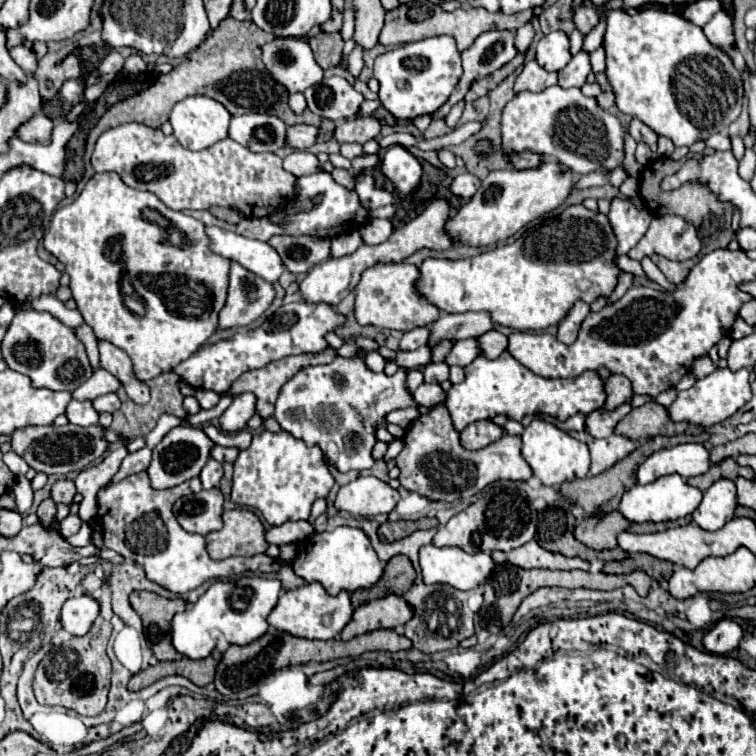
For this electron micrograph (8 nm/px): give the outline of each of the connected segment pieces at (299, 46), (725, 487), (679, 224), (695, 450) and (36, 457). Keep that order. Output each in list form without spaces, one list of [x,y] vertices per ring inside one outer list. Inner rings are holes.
[[[314,27],[308,37],[276,37],[262,45],[262,63],[266,71],[288,93],[298,93],[320,83],[324,69],[316,63],[308,43],[308,39],[318,33],[320,27]]]
[[[720,479],[704,491],[704,499],[692,513],[692,519],[702,529],[716,531],[734,517],[736,505],[738,505],[738,501],[736,501],[734,481]]]
[[[676,215],[654,217],[650,229],[642,237],[642,241],[628,253],[632,259],[642,259],[644,255],[658,253],[666,259],[684,261],[696,257],[700,251],[700,239],[692,223],[684,223],[684,219],[676,219]]]
[[[682,443],[652,453],[638,469],[638,483],[652,483],[660,475],[678,473],[684,479],[710,469],[710,451],[702,443]]]
[[[48,425],[48,427],[24,427],[12,433],[12,451],[18,453],[32,469],[48,475],[66,475],[70,471],[82,471],[94,459],[98,459],[108,443],[102,439],[102,427],[76,427],[76,425]]]

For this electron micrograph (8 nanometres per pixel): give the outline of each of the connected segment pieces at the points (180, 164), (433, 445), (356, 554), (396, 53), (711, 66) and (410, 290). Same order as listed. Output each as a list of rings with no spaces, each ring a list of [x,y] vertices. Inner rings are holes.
[[[124,123],[104,131],[98,137],[92,153],[92,167],[96,173],[118,173],[128,187],[154,193],[166,207],[174,211],[208,209],[212,205],[222,205],[238,209],[244,217],[268,217],[276,207],[294,197],[296,183],[296,177],[284,171],[282,159],[274,153],[252,153],[246,147],[240,147],[230,137],[204,151],[190,151],[182,147],[174,135],[164,135],[160,129],[152,129],[142,123]]]
[[[436,407],[428,415],[420,415],[404,435],[404,449],[396,457],[396,465],[400,467],[400,483],[408,491],[418,491],[424,497],[436,501],[450,501],[472,497],[480,493],[488,483],[510,479],[510,481],[528,481],[532,477],[530,465],[520,455],[522,439],[518,435],[504,433],[498,441],[490,443],[484,449],[468,451],[460,445],[458,431],[452,425],[446,407]],[[458,475],[460,475],[460,495],[458,495]]]
[[[340,525],[332,531],[310,535],[298,549],[298,555],[292,563],[296,575],[304,581],[318,581],[330,595],[340,591],[356,591],[362,587],[372,587],[382,577],[382,563],[368,539],[368,535],[358,527]]]
[[[444,35],[400,45],[374,63],[374,77],[380,81],[380,103],[398,119],[416,119],[438,111],[458,85],[460,75],[460,51],[454,39]]]
[[[658,7],[640,9],[634,17],[622,9],[608,11],[608,29],[602,45],[606,49],[606,75],[616,93],[618,109],[644,121],[658,135],[670,137],[676,147],[706,141],[712,133],[726,131],[738,119],[744,103],[742,73],[732,65],[724,49],[706,39],[702,27],[678,13],[668,13]]]
[[[378,263],[362,273],[362,279],[356,287],[354,317],[360,325],[376,325],[384,329],[410,331],[416,327],[426,327],[434,323],[440,315],[414,287],[418,267],[410,263]]]

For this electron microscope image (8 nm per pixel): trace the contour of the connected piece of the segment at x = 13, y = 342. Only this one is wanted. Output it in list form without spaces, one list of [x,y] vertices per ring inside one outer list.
[[[20,311],[2,341],[2,355],[10,369],[28,375],[36,387],[52,391],[74,391],[94,373],[86,347],[76,337],[74,329],[46,311]]]

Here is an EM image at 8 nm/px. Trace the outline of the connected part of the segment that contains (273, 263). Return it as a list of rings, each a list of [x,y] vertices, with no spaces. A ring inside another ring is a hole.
[[[206,227],[206,237],[214,253],[230,261],[238,261],[242,267],[260,275],[268,283],[276,283],[284,271],[280,255],[276,255],[276,251],[264,241],[248,239],[220,227]]]

